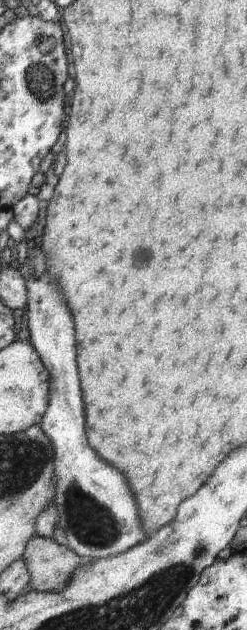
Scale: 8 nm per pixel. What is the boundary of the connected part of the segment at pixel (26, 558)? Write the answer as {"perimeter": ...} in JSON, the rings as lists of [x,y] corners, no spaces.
{"perimeter":[[[37,535],[26,544],[22,559],[31,576],[31,588],[37,592],[61,592],[69,584],[75,568],[89,560],[53,539]]]}

